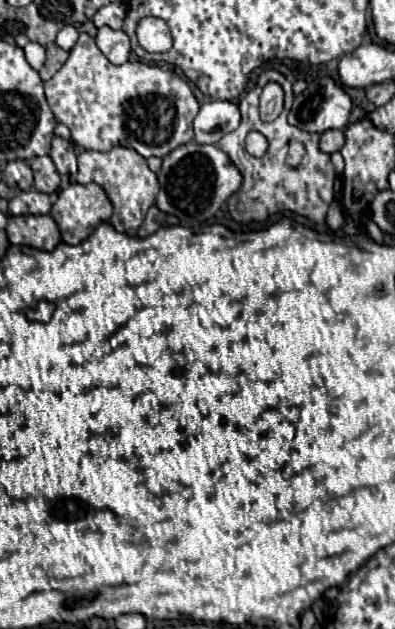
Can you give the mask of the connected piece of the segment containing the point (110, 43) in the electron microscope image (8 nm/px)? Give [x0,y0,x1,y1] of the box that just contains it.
[95,27,131,65]

